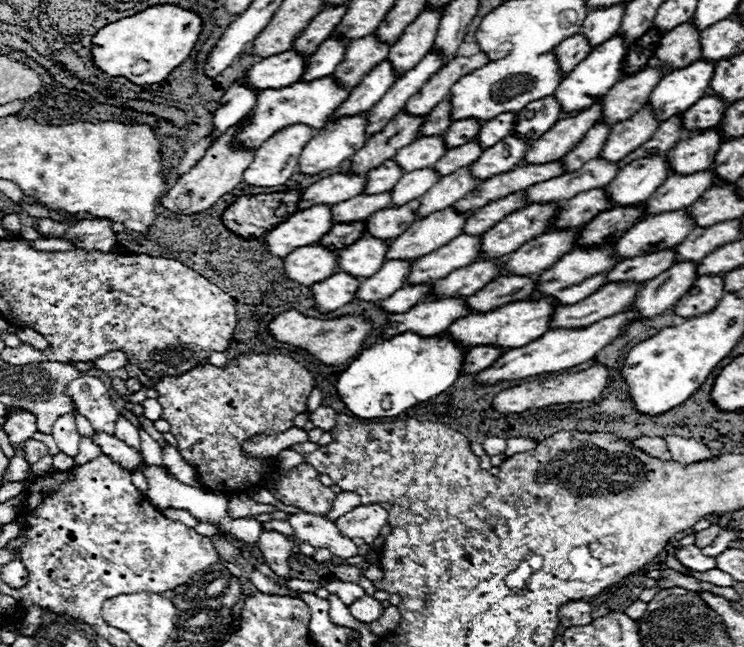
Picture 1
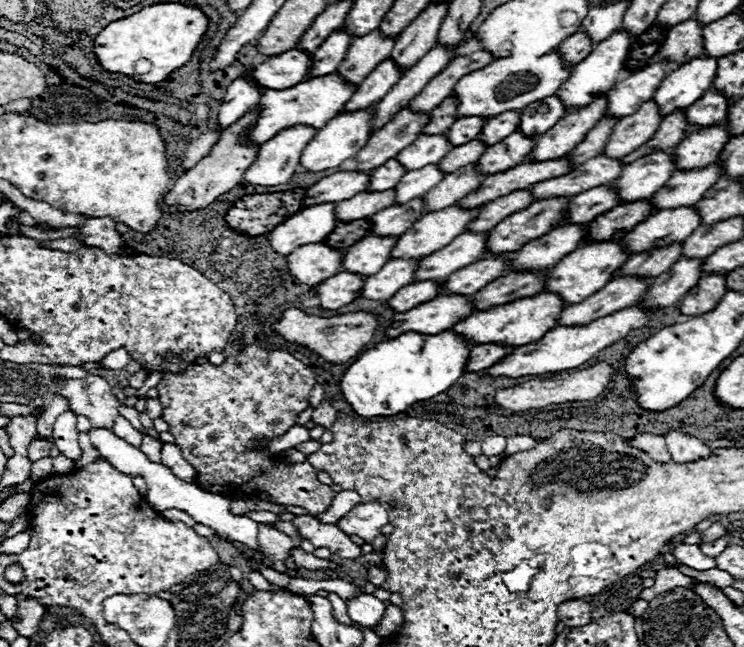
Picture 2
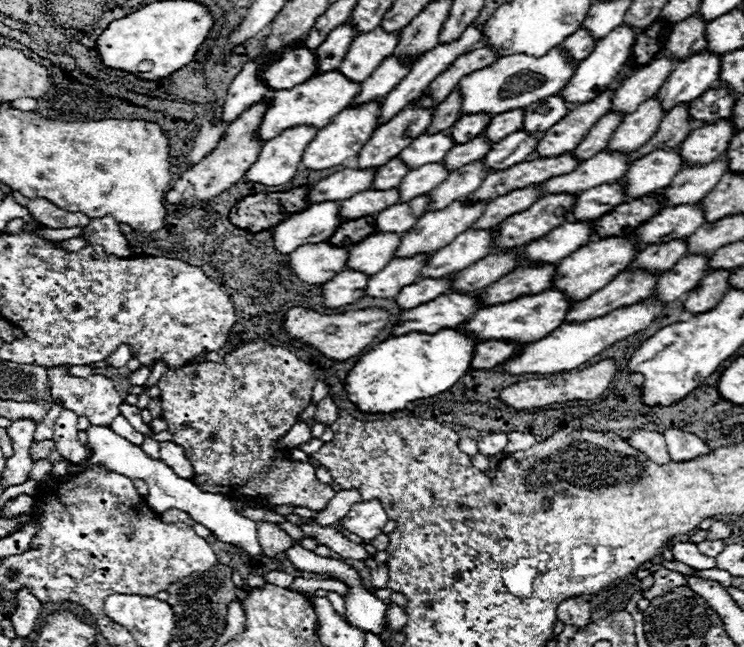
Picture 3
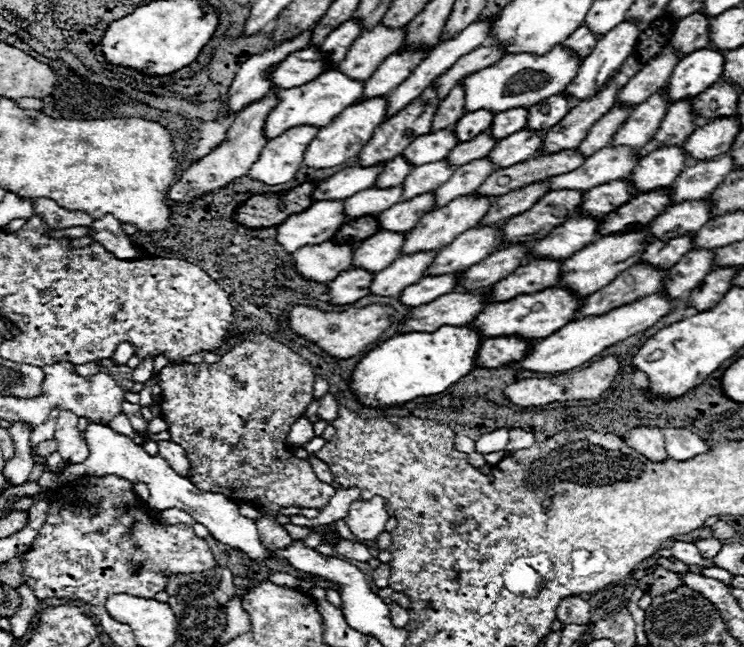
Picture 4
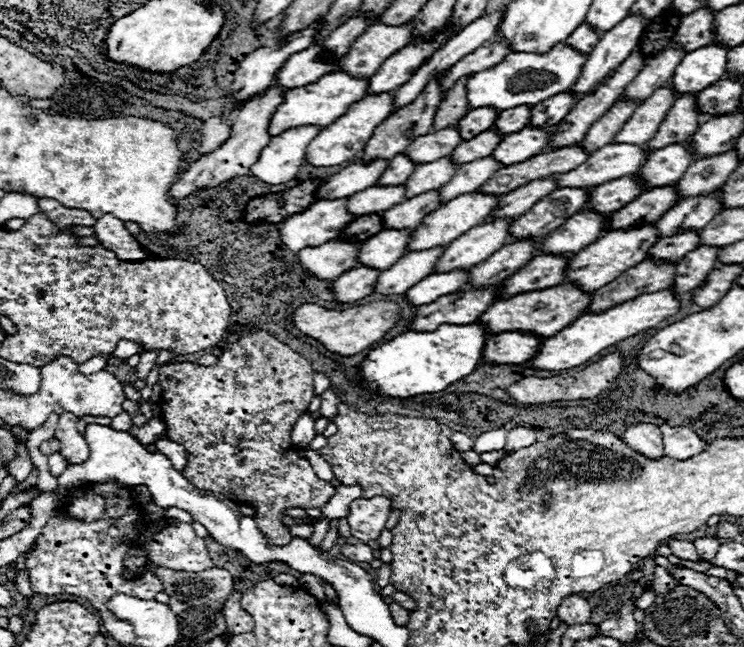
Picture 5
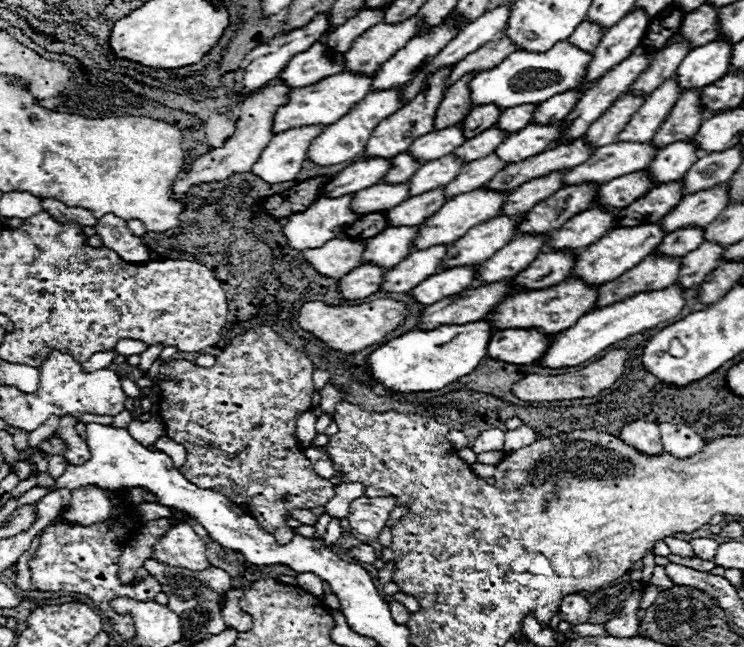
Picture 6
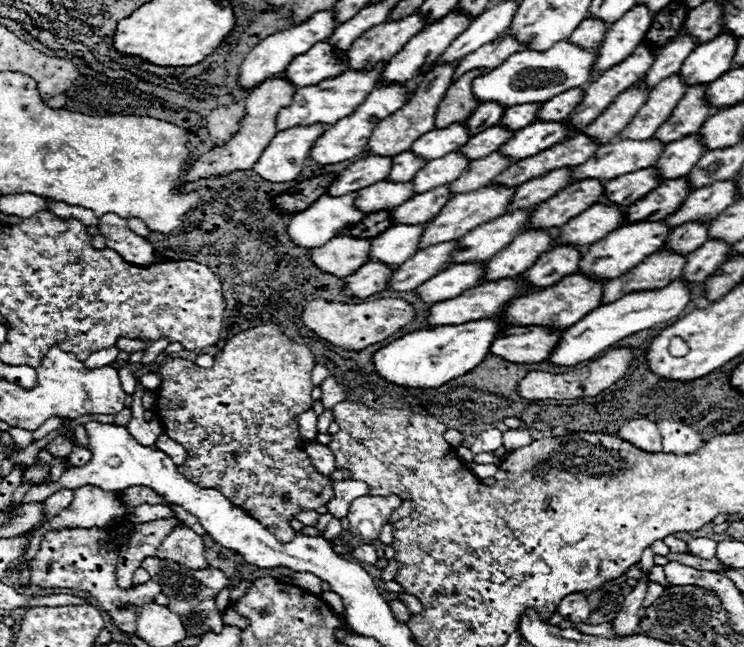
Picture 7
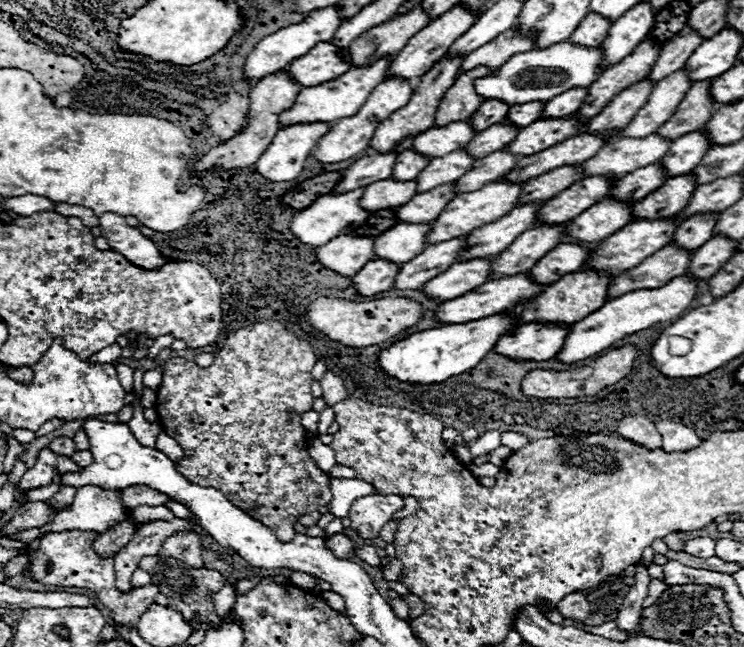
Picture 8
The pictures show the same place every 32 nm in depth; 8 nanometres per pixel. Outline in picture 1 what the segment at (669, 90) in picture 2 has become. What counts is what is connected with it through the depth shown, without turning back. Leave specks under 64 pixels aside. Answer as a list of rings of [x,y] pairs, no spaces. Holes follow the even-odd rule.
[[[696,60],[686,68],[666,74],[648,98],[656,120],[664,122],[670,116],[686,112],[694,102],[698,102],[706,94],[712,74],[714,64],[702,60]]]

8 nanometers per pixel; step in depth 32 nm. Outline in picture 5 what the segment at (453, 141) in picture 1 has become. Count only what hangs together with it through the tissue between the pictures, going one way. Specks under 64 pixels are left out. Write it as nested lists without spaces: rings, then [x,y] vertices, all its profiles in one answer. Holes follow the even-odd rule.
[[[470,110],[458,124],[458,132],[462,140],[470,140],[474,136],[478,136],[480,132],[492,128],[494,120],[498,114],[494,114],[494,110]]]

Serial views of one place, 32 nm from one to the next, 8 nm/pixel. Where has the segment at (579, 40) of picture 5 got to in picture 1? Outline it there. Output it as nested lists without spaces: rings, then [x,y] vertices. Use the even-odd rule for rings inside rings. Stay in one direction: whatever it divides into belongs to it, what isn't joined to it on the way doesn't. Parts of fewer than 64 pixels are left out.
[[[576,34],[574,38],[566,38],[566,42],[562,42],[562,46],[556,46],[552,52],[558,60],[560,70],[568,74],[590,54],[590,46],[582,34]]]

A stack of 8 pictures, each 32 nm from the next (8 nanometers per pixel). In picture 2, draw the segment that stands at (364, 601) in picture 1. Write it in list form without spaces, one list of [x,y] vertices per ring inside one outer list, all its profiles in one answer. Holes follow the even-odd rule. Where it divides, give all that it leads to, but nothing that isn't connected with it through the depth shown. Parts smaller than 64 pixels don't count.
[[[360,594],[348,602],[350,618],[366,628],[374,628],[380,622],[384,610],[386,606],[382,604],[382,600],[374,598],[372,594]]]

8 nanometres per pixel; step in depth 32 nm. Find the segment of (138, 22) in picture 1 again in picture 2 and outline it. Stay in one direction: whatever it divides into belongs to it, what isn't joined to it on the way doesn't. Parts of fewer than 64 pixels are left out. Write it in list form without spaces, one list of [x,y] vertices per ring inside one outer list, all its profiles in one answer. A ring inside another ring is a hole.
[[[174,2],[152,4],[142,8],[140,12],[110,22],[100,34],[94,38],[94,54],[98,64],[112,74],[126,74],[136,82],[154,84],[164,80],[170,72],[186,64],[198,46],[202,34],[206,32],[208,20],[196,6],[182,6]],[[138,60],[148,60],[150,70],[146,74],[134,74],[134,64]]]

